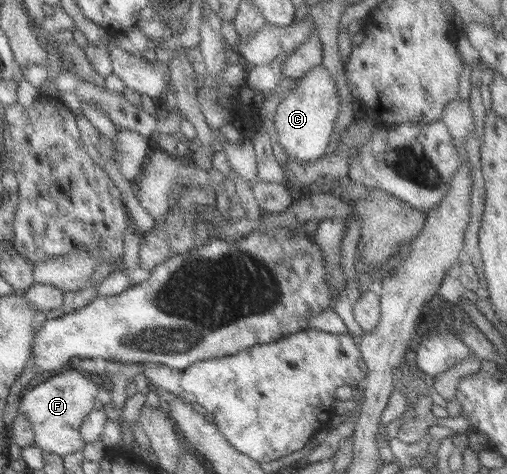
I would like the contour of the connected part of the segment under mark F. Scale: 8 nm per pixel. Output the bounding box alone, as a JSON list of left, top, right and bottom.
[16,367,97,458]

